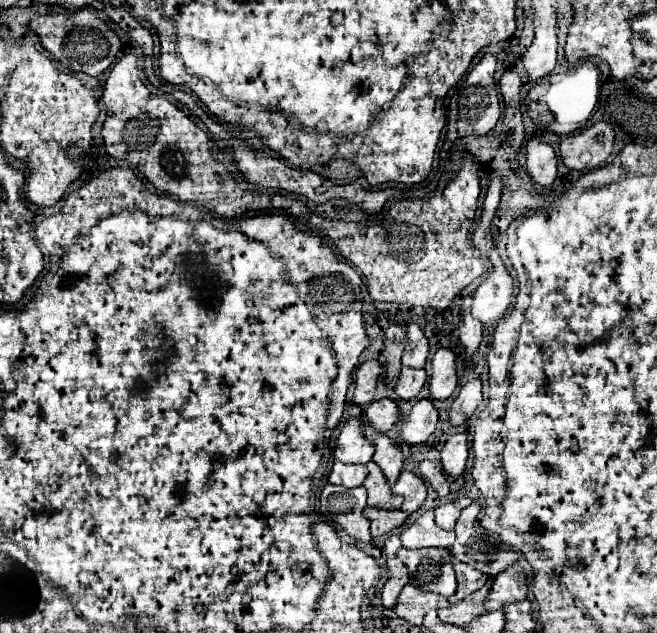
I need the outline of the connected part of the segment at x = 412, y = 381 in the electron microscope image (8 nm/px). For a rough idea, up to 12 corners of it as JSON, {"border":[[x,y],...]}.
{"border":[[403,368],[395,394],[417,398],[427,380],[425,370]]}

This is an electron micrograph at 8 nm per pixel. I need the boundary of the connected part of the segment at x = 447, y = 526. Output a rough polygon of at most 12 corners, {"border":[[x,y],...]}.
{"border":[[453,502],[435,508],[437,526],[453,530],[461,508]]}

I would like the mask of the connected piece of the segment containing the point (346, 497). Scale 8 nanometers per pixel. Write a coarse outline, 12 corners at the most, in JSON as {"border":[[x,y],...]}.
{"border":[[327,484],[319,512],[357,542],[369,542],[363,486]]}

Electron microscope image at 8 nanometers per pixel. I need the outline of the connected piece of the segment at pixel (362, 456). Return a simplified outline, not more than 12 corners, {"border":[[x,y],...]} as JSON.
{"border":[[358,418],[341,426],[333,450],[347,464],[367,464],[373,448]]}

